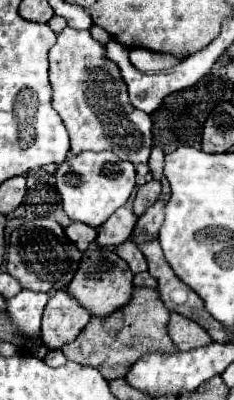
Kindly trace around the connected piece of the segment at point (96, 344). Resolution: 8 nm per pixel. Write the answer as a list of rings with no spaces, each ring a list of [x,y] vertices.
[[[135,287],[127,305],[123,305],[121,309],[113,311],[107,317],[91,317],[91,321],[79,333],[79,337],[73,343],[63,345],[61,351],[69,361],[99,369],[107,381],[123,379],[127,375],[127,369],[131,369],[131,365],[135,365],[135,361],[139,361],[143,353],[177,351],[167,333],[167,323],[169,323],[169,311],[161,301],[159,291]]]

